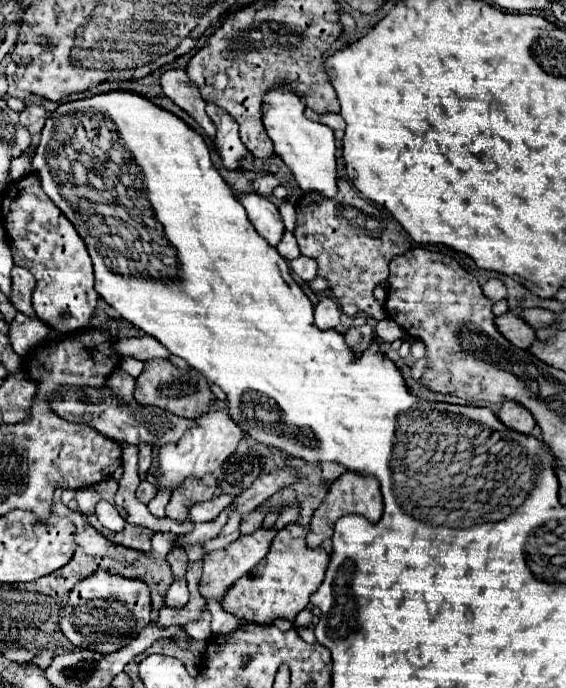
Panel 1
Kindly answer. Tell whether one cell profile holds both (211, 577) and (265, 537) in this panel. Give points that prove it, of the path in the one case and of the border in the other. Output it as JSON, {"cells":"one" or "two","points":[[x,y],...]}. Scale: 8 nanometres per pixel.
{"cells":"one","points":[[233,574],[264,542]]}

